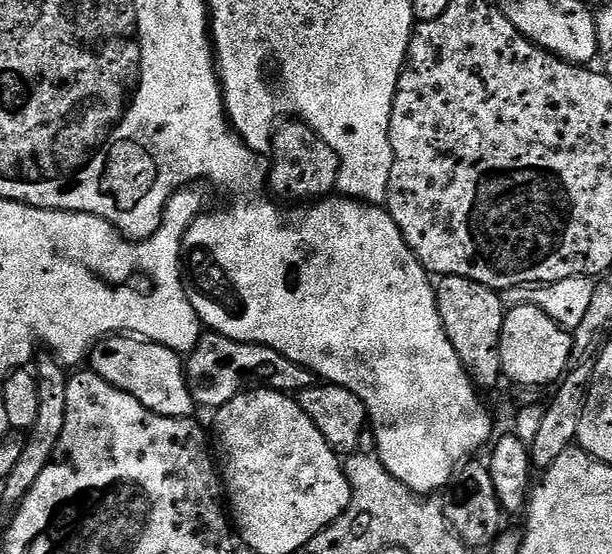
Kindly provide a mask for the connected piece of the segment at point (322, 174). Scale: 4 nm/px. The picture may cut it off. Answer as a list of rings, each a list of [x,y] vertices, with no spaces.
[[[287,121],[282,123],[283,127],[280,125],[272,133],[269,143],[269,149],[271,149],[270,193],[287,204],[307,204],[312,200],[322,200],[334,195],[339,184],[337,152],[333,152],[333,148],[329,148],[329,144],[325,144],[325,140],[321,140],[321,136],[317,136],[315,129],[306,122]]]

